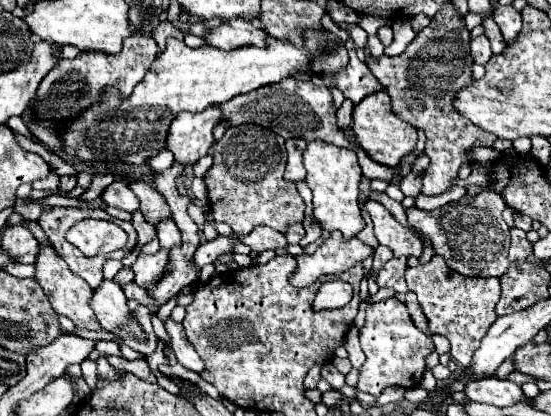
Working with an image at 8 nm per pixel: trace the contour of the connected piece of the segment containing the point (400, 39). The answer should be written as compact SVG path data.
M401 18L401 20L395 20L393 24L391 24L391 28L393 28L393 42L385 48L385 56L399 56L401 52L405 52L405 48L413 42L413 38L415 38L415 30L411 28L411 24L409 24L409 20L407 18Z

